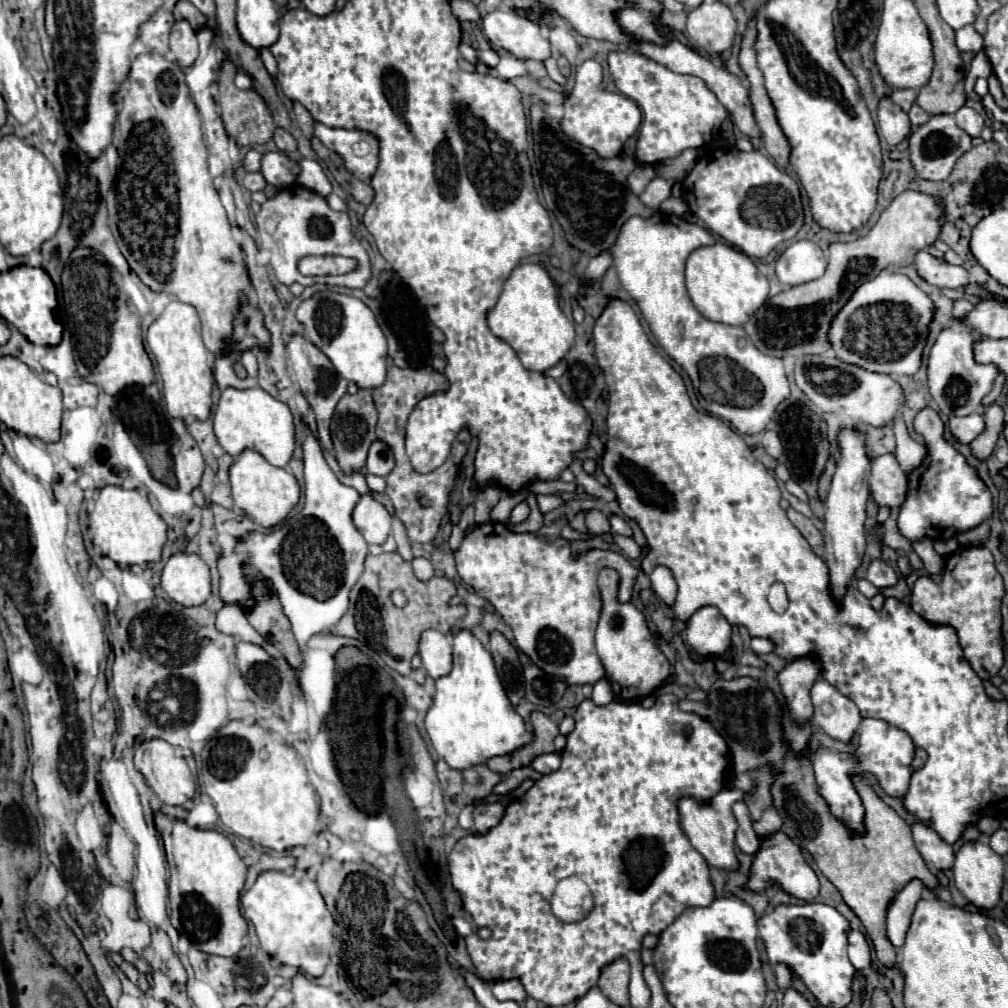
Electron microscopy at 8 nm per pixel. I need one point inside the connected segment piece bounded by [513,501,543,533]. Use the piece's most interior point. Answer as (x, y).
(534, 522)

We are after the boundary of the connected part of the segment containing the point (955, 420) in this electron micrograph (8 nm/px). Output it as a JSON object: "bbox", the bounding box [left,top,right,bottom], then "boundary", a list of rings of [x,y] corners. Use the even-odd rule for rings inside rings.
{"bbox":[949,411,985,443],"boundary":[[[975,411],[975,413],[965,415],[965,417],[951,417],[949,419],[949,429],[951,429],[951,433],[955,435],[957,441],[971,443],[985,429],[983,413],[981,411]]]}

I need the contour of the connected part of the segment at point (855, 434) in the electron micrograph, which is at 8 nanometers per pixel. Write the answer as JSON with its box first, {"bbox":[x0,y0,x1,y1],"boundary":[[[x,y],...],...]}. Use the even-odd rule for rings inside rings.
{"bbox":[825,427,871,599],"boundary":[[[841,427],[837,433],[837,469],[831,479],[831,489],[825,499],[825,561],[831,575],[831,591],[841,599],[847,585],[853,581],[865,553],[865,505],[869,499],[871,459],[865,449],[865,433],[853,427]]]}

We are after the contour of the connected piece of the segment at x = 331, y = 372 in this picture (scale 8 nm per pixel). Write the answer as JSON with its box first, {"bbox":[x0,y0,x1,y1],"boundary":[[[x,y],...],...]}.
{"bbox":[287,335,347,451],"boundary":[[[293,335],[289,339],[287,355],[289,355],[289,361],[293,363],[293,369],[295,369],[295,375],[297,375],[297,383],[301,387],[301,393],[305,395],[305,399],[309,401],[309,405],[315,411],[319,441],[321,441],[325,451],[331,451],[333,443],[331,443],[331,435],[329,435],[329,423],[331,423],[331,415],[335,411],[337,401],[347,391],[347,381],[343,377],[339,377],[339,373],[335,373],[335,367],[331,365],[331,361],[319,349],[315,349],[315,345],[311,345],[311,341],[307,341],[303,335]]]}

